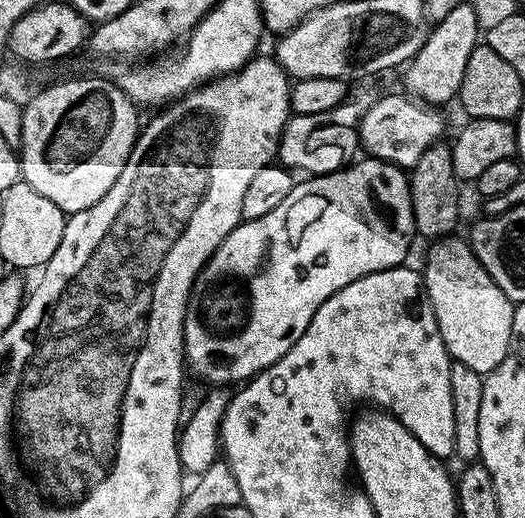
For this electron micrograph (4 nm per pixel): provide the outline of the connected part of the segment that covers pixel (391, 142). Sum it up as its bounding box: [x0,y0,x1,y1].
[359,92,443,168]

